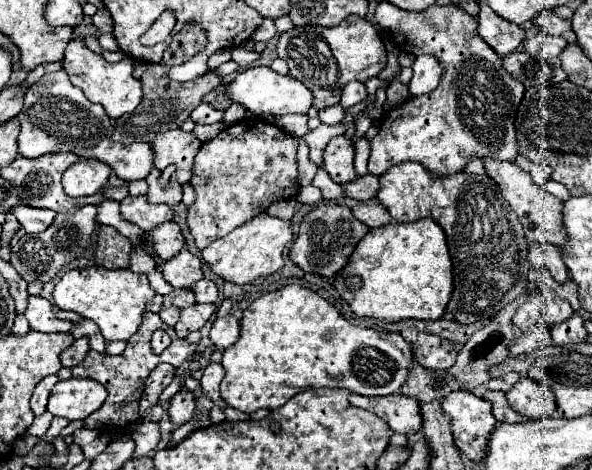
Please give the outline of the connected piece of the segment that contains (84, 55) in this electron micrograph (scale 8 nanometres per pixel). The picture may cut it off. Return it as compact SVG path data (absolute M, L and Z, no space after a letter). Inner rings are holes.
M72 36L68 46L66 46L64 72L68 74L70 82L76 88L80 88L90 102L102 104L110 118L120 118L122 114L132 112L140 104L140 100L142 100L142 86L140 86L140 80L132 78L132 70L134 70L132 58L124 58L122 62L110 64L100 54L92 52L86 46L82 36Z

